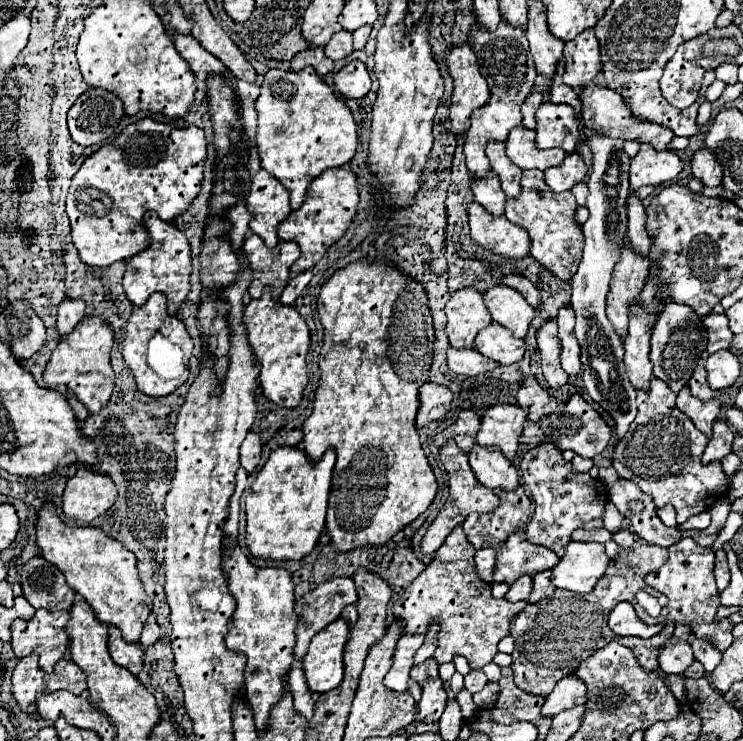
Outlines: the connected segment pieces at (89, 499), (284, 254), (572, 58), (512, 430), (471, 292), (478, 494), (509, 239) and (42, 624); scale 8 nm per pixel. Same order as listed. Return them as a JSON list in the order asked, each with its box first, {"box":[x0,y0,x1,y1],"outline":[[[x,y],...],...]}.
[{"box":[61,466,117,524],"outline":[[[81,466],[79,472],[67,482],[61,508],[69,520],[89,524],[97,516],[105,514],[115,500],[117,486],[113,480],[91,466]]]},{"box":[243,234,299,300],"outline":[[[253,234],[243,242],[247,266],[253,272],[253,280],[247,288],[251,298],[261,298],[265,286],[273,288],[273,298],[279,300],[289,280],[289,268],[299,258],[299,246],[295,242],[279,242],[275,248],[267,248],[263,240]]]},{"box":[563,30,601,88],"outline":[[[595,30],[581,32],[575,40],[565,42],[565,74],[563,82],[571,88],[581,88],[595,80],[601,70],[599,42],[595,38]]]},{"box":[477,404,527,460],"outline":[[[495,404],[481,418],[477,442],[481,446],[497,446],[503,456],[511,460],[519,450],[519,436],[525,420],[527,410],[519,408],[517,404]]]},{"box":[445,286,491,348],"outline":[[[471,286],[451,294],[449,302],[445,304],[445,314],[445,334],[449,344],[455,348],[471,348],[475,336],[491,324],[491,314],[483,304],[481,294]]]},{"box":[421,440,499,554],"outline":[[[447,440],[447,442],[445,442],[445,446],[439,450],[439,458],[441,458],[441,464],[445,466],[445,470],[447,470],[447,474],[449,474],[451,494],[449,494],[445,506],[441,508],[439,516],[437,516],[435,522],[429,526],[429,530],[427,530],[425,538],[423,538],[421,548],[423,548],[425,554],[433,554],[433,552],[445,542],[445,538],[451,534],[451,530],[453,530],[459,522],[463,522],[463,520],[467,518],[469,512],[491,512],[491,510],[495,510],[495,508],[499,506],[499,496],[497,496],[493,490],[487,490],[485,486],[481,486],[481,482],[475,478],[471,466],[469,466],[469,462],[467,462],[467,454],[463,454],[453,440]]]},{"box":[469,202,529,258],"outline":[[[477,202],[469,204],[469,226],[471,226],[471,238],[483,248],[493,250],[495,254],[509,256],[509,258],[523,258],[529,254],[529,234],[521,226],[515,226],[505,216],[495,218],[493,214],[487,214],[483,206]]]},{"box":[11,610,69,672],"outline":[[[37,610],[31,620],[15,620],[11,624],[11,646],[17,658],[37,654],[39,666],[45,672],[51,672],[53,666],[65,656],[69,640],[65,624],[69,612],[51,612]]]}]

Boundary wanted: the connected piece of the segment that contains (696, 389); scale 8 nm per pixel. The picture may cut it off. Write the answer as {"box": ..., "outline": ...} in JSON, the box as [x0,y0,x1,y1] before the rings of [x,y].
{"box":[689,358,723,400],"outline":[[[699,358],[701,362],[697,362],[695,366],[695,372],[689,380],[689,388],[691,388],[691,394],[701,398],[701,400],[709,400],[709,398],[717,398],[717,396],[723,396],[723,392],[717,392],[717,390],[711,390],[707,380],[705,380],[705,368],[703,368],[703,358]]]}

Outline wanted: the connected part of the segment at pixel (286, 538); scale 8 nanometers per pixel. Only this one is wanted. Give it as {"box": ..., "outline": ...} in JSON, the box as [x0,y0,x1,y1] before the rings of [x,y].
{"box":[245,448,335,560],"outline":[[[277,448],[257,474],[245,498],[245,542],[255,558],[263,560],[299,560],[311,554],[323,528],[327,514],[327,498],[331,488],[331,472],[335,466],[335,450],[311,464],[299,448]]]}

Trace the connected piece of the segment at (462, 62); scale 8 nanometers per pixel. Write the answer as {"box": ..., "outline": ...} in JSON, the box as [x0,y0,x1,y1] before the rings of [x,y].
{"box":[447,44,489,134],"outline":[[[469,44],[453,46],[447,56],[447,70],[453,78],[453,94],[449,106],[449,120],[455,134],[463,134],[469,128],[469,116],[475,108],[489,100],[489,88],[479,72],[477,57]]]}

